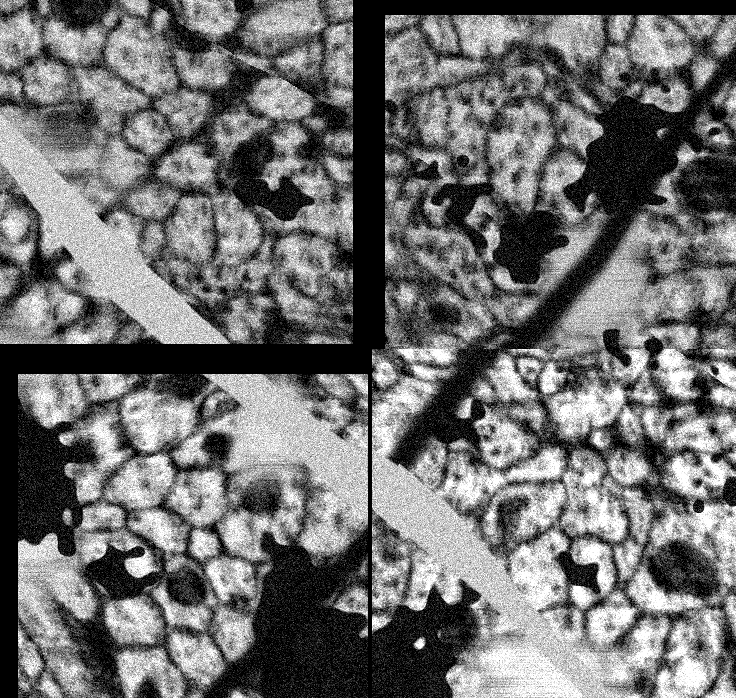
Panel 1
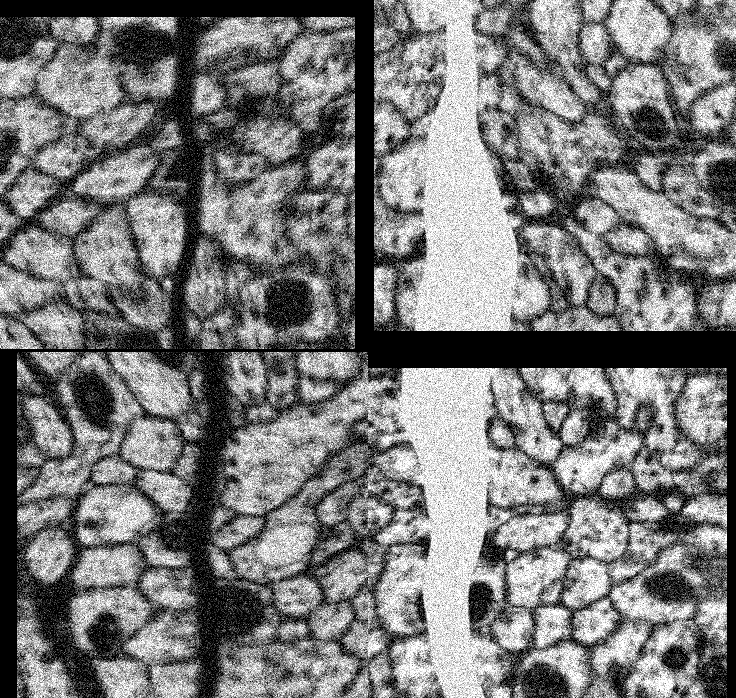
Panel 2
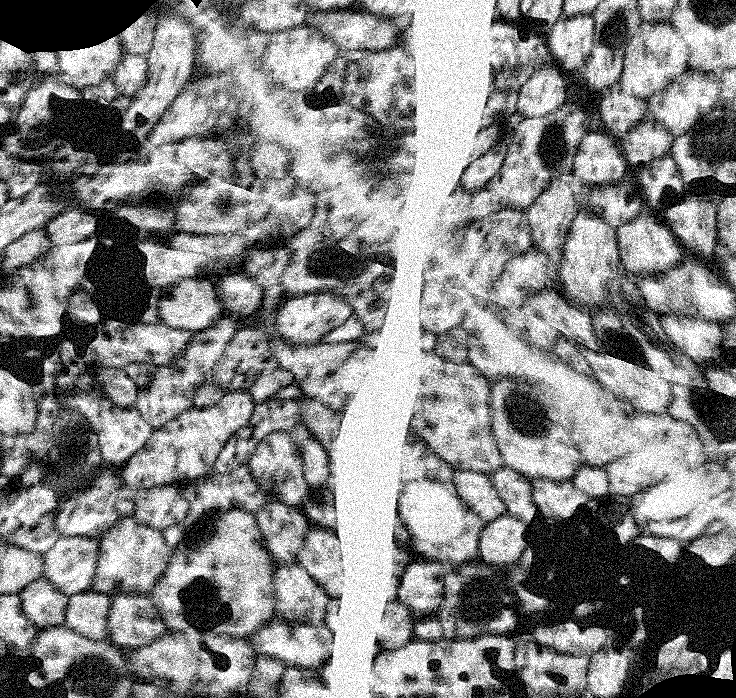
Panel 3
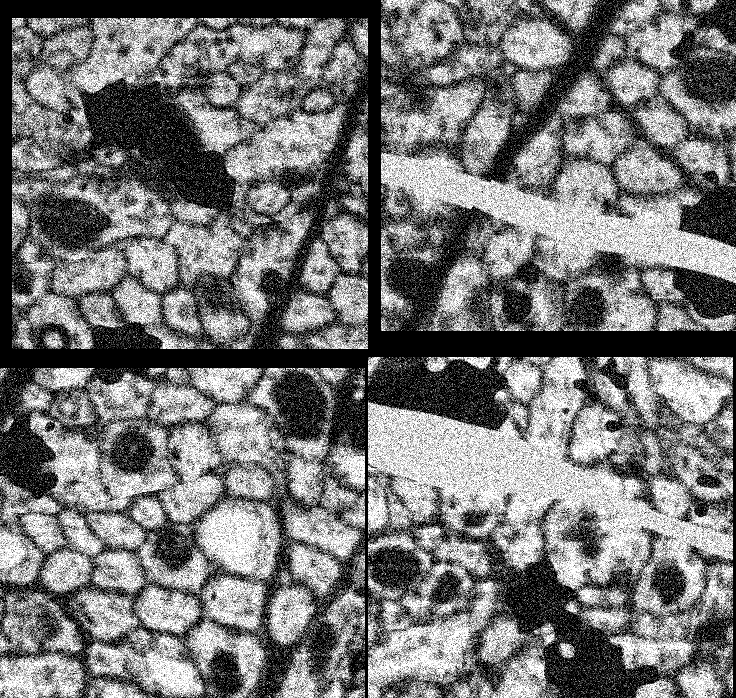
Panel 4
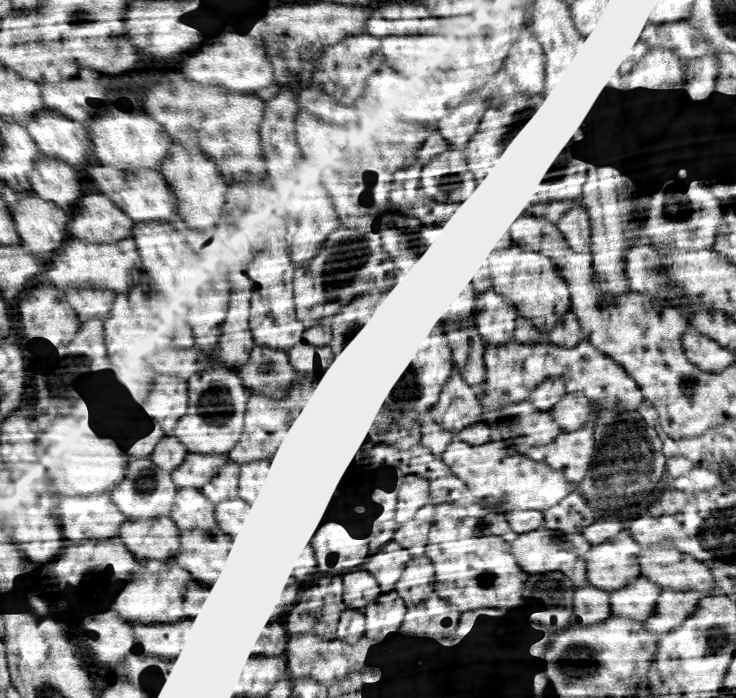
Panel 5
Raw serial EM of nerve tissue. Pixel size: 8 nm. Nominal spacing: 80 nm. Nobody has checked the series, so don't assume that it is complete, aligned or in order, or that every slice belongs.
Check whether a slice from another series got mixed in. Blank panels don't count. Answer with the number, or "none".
none

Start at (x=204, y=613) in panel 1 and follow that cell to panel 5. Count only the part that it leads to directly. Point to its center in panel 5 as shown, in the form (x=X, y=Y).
(x=148, y=491)

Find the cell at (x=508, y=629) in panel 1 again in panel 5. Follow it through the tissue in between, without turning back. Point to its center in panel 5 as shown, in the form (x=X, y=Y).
(x=544, y=550)

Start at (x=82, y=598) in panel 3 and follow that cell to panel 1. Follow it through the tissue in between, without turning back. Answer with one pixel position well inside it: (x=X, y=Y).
(x=563, y=629)

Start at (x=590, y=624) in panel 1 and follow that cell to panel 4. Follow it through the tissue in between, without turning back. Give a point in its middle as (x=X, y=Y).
(x=137, y=307)

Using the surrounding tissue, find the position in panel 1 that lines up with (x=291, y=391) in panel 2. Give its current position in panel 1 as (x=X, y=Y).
(x=399, y=368)

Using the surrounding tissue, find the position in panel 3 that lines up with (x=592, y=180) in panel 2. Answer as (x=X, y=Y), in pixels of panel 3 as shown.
(x=85, y=196)

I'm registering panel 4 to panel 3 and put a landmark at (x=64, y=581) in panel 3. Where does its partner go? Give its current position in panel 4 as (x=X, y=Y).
(x=156, y=282)

